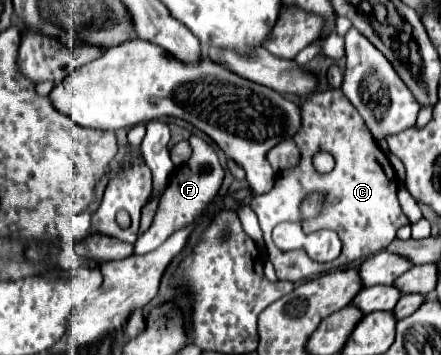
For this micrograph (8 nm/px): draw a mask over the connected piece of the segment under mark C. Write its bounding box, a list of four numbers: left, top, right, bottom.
[250,90,410,282]

